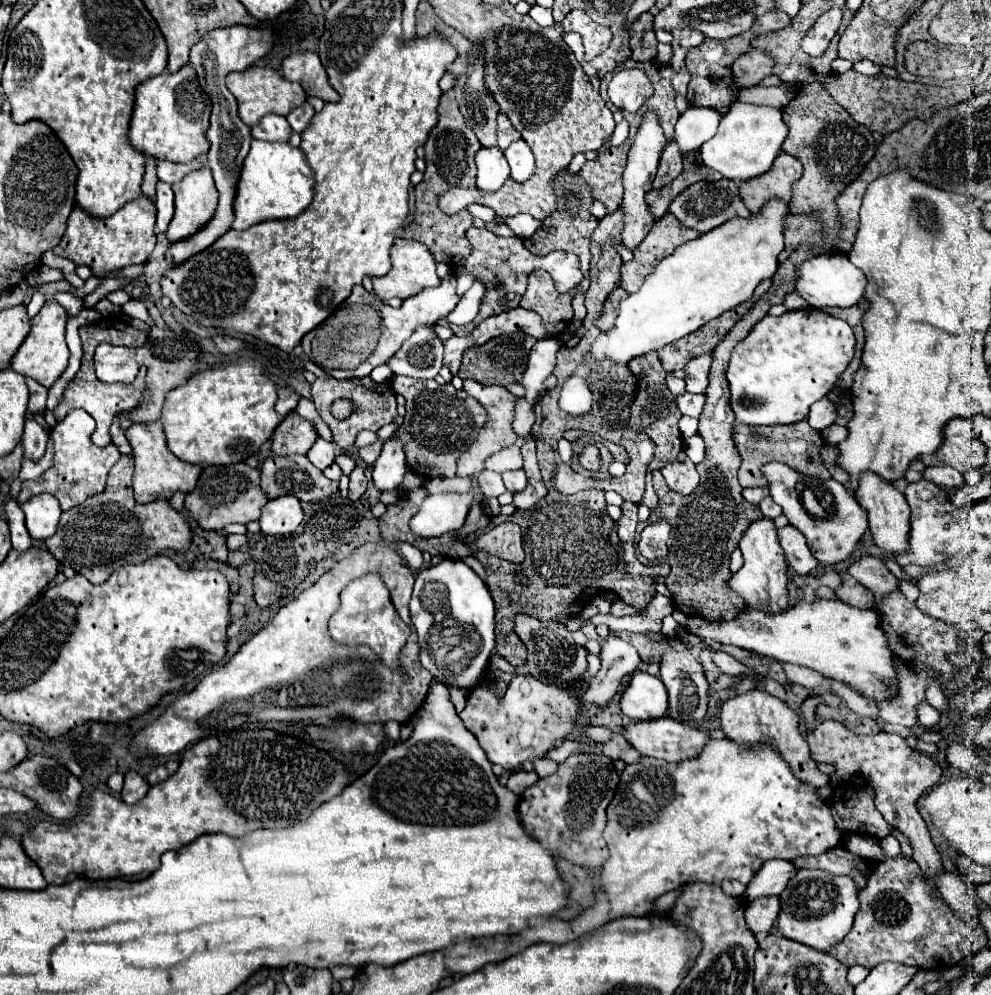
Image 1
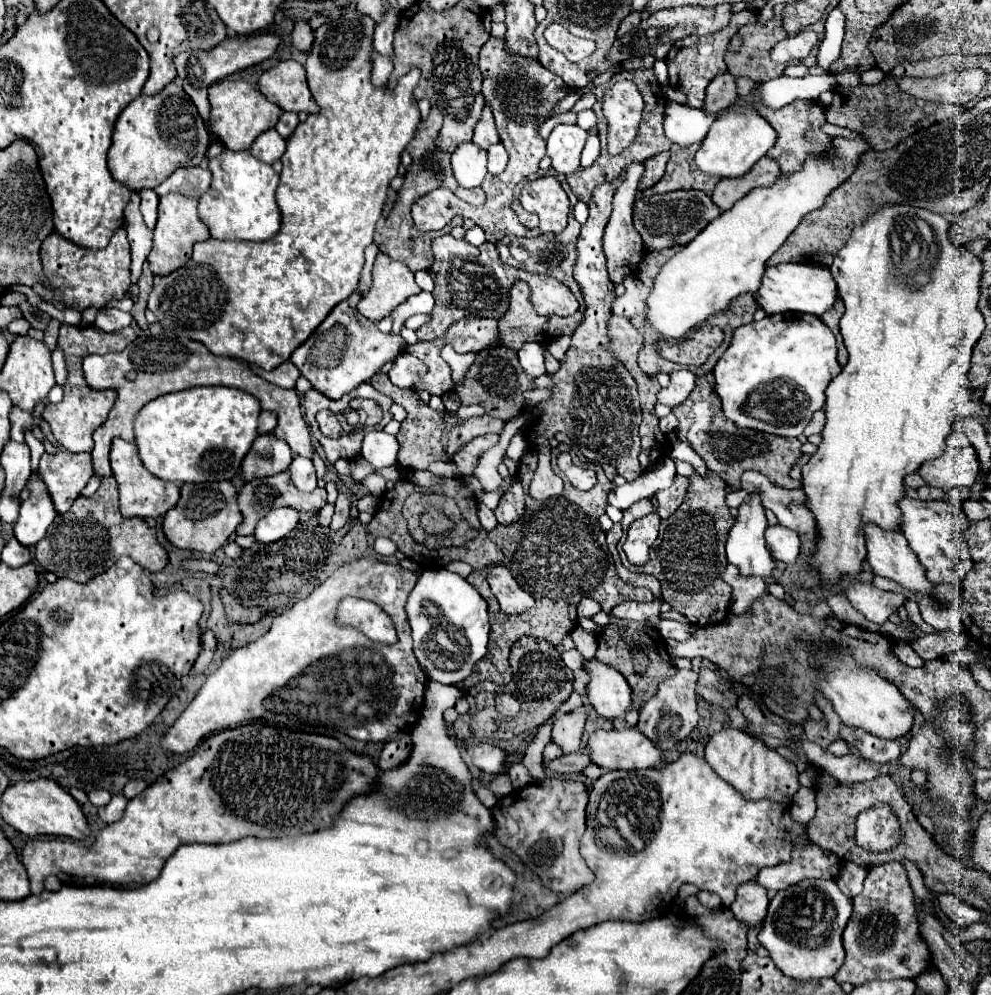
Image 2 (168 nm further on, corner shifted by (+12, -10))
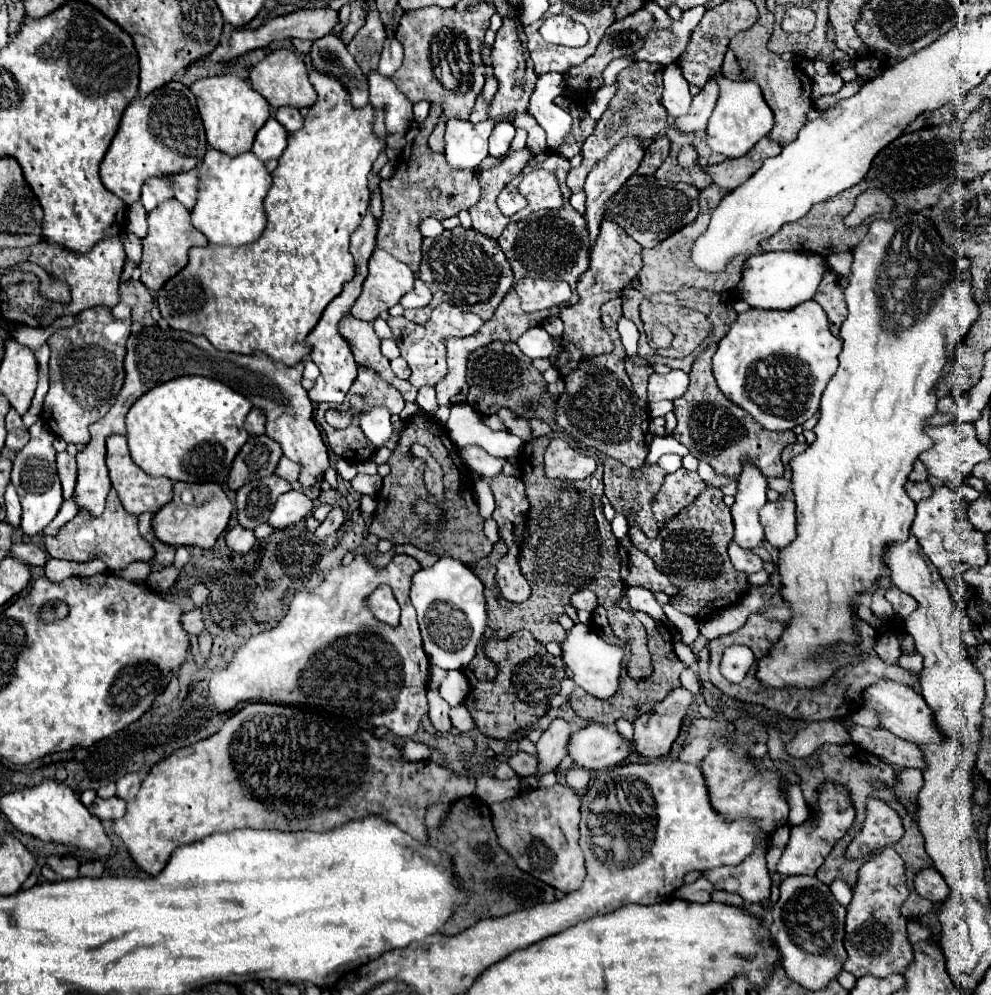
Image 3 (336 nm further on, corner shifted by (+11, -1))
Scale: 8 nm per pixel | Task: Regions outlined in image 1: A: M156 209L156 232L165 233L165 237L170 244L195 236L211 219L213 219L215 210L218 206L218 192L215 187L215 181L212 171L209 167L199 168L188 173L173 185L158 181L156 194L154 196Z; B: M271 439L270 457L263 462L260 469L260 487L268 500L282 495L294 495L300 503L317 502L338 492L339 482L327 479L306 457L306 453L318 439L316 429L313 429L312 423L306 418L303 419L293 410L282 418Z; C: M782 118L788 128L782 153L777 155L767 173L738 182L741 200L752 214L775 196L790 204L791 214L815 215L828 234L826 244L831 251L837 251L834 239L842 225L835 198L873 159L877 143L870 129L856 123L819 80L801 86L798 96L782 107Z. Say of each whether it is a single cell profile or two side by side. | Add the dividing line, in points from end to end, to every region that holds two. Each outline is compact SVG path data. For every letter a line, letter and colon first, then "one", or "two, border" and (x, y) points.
A: two, border (172, 185), (174, 211), (165, 232)
B: two, border (305, 455), (293, 453), (283, 456), (270, 456)
C: two, border (782, 152), (787, 152), (794, 156), (802, 166), (801, 174), (791, 185), (790, 203)

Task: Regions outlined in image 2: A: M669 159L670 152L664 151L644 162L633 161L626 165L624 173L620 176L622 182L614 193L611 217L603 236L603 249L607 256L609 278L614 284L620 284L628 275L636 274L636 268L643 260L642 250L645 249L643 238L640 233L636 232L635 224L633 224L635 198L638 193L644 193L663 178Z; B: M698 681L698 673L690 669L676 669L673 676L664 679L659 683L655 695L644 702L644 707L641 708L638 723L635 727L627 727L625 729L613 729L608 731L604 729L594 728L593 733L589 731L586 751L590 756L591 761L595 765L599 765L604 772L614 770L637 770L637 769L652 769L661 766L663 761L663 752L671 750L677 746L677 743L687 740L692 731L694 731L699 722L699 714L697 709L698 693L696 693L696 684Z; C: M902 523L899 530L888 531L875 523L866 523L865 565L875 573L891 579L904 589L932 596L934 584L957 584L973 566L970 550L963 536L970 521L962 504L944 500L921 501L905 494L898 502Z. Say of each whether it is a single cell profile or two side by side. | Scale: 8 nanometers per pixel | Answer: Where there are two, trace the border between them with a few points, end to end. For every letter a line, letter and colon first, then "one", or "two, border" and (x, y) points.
A: two, border (644, 162), (637, 188), (639, 192)
B: two, border (636, 726), (649, 739), (663, 751)
C: two, border (900, 530), (906, 539), (908, 547), (924, 569), (925, 576), (933, 584)

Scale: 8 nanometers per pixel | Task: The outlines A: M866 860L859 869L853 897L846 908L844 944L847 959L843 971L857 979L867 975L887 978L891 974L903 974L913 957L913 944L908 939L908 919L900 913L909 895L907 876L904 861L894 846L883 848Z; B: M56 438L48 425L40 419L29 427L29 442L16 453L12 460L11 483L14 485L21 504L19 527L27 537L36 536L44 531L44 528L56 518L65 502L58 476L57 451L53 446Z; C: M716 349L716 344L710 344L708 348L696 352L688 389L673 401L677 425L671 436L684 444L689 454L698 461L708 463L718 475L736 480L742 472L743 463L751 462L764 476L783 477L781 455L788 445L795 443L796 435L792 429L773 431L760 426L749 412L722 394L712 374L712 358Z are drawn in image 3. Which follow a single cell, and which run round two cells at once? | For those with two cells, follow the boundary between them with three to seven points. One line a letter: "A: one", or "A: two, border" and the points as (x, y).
A: one
B: one
C: one

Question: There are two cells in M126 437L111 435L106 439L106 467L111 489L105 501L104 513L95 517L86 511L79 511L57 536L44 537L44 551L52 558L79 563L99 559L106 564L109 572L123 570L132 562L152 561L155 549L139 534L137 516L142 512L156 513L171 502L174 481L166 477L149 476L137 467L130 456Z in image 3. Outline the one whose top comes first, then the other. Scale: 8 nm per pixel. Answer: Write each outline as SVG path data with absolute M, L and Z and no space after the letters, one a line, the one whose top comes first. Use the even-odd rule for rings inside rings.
M111 435L106 439L106 467L111 482L111 489L118 493L118 498L126 512L135 514L136 517L142 512L156 513L165 504L171 502L173 497L174 481L166 477L149 476L137 467L130 456L130 449L125 435Z
M110 489L103 514L95 517L86 511L79 511L79 514L71 518L57 536L43 538L46 545L44 551L52 558L79 563L99 559L106 564L109 572L123 570L132 562L149 562L155 556L155 549L142 538L138 529L136 515L126 512L118 498L118 493Z

